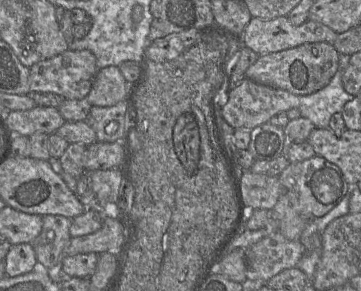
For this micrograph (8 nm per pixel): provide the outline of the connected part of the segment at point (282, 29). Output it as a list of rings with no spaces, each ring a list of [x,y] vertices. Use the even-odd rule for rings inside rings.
[[[288,16],[271,20],[252,17],[242,34],[242,43],[258,55],[265,55],[305,43],[333,44],[336,37],[337,33],[331,28],[311,19],[295,26],[289,21]]]

